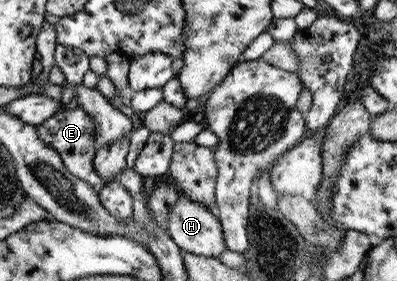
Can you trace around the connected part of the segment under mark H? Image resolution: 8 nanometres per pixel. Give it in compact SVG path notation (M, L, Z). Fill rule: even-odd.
M184 193L168 208L167 234L181 250L202 257L217 258L226 250L222 229L214 213Z

